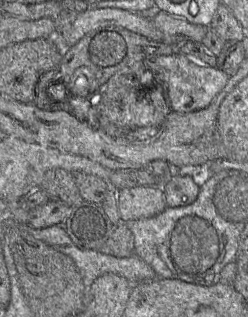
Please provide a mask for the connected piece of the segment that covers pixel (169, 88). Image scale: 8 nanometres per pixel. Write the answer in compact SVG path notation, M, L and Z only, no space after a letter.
M177 50L171 55L155 57L154 62L161 71L161 87L169 110L177 113L190 113L206 108L225 87L229 78L217 67L202 64Z

